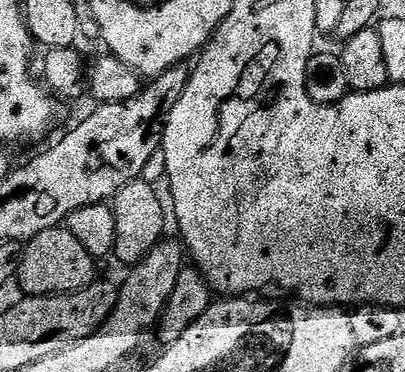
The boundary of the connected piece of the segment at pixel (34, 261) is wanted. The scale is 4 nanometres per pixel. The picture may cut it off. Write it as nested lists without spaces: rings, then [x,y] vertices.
[[[68,228],[44,230],[24,243],[16,281],[21,282],[20,293],[25,296],[75,294],[94,281],[93,266],[95,259],[87,252],[87,248],[83,248],[83,244],[79,244],[79,240],[75,240]]]

